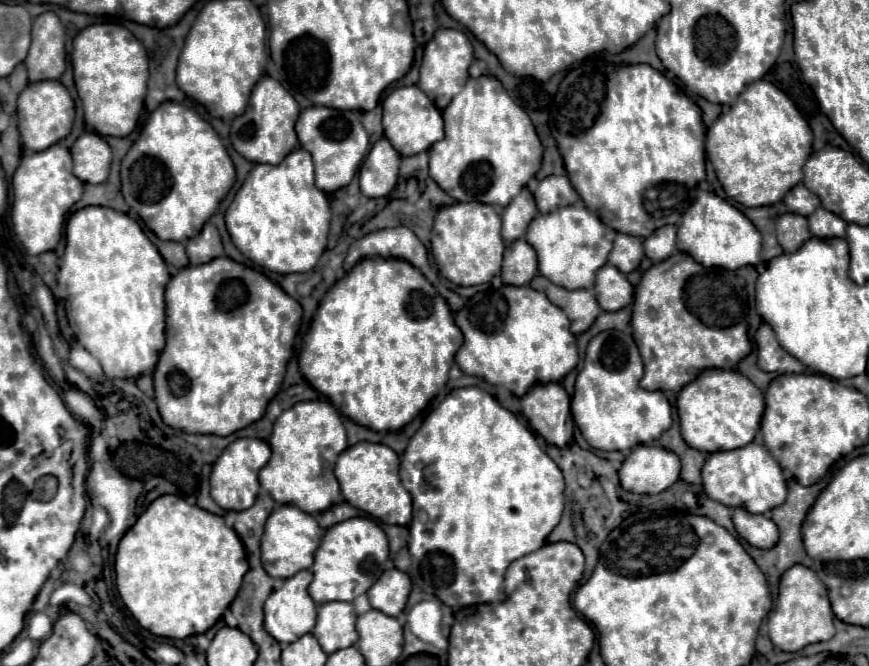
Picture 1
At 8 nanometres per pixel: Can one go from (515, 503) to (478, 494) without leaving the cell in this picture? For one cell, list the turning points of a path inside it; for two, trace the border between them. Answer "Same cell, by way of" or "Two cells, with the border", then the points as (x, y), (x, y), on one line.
Same cell, by way of (514, 484)

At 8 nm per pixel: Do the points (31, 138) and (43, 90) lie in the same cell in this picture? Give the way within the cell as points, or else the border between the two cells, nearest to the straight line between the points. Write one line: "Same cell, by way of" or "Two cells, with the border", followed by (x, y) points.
Same cell, by way of (27, 98)

